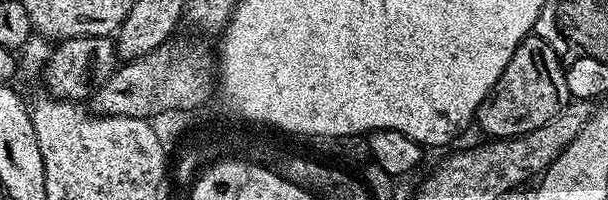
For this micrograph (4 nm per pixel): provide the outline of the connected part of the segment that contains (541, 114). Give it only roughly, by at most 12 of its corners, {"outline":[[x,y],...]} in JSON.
{"outline":[[518,44],[476,125],[490,139],[528,135],[570,100],[556,51]]}

